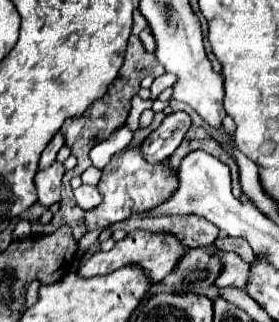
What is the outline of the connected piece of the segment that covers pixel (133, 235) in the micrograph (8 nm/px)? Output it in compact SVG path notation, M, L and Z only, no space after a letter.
M134 230L130 234L126 234L124 240L116 242L116 246L110 252L96 252L86 264L82 264L78 268L78 274L84 278L90 276L98 276L98 274L110 274L118 268L122 268L124 264L130 262L140 262L140 266L144 266L144 270L148 270L150 280L152 282L160 282L164 280L174 268L176 264L182 260L182 256L188 252L188 246L184 246L176 236L172 236L170 232L146 232L146 230Z

